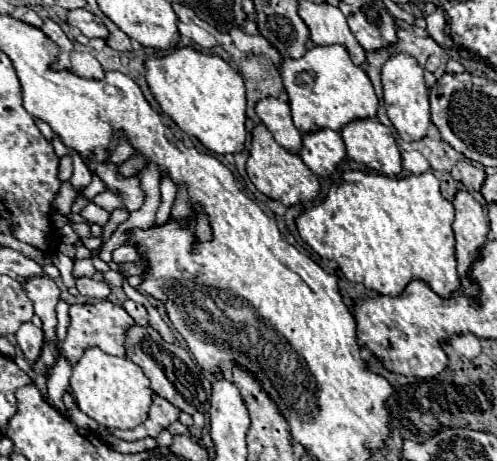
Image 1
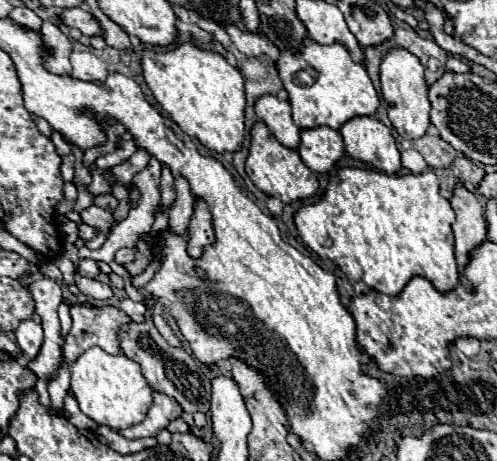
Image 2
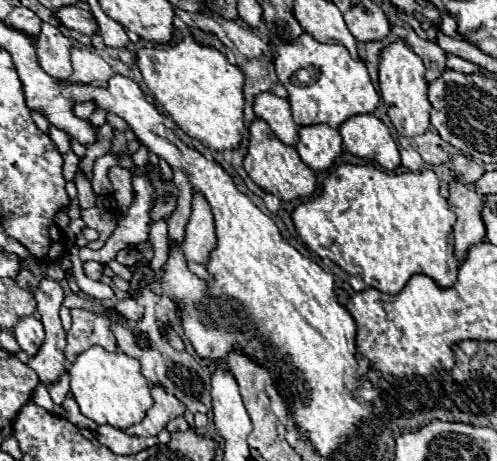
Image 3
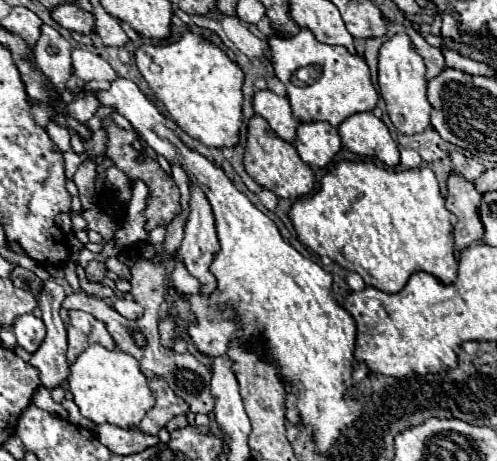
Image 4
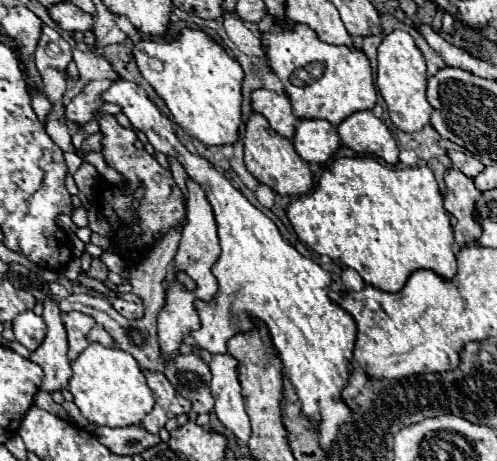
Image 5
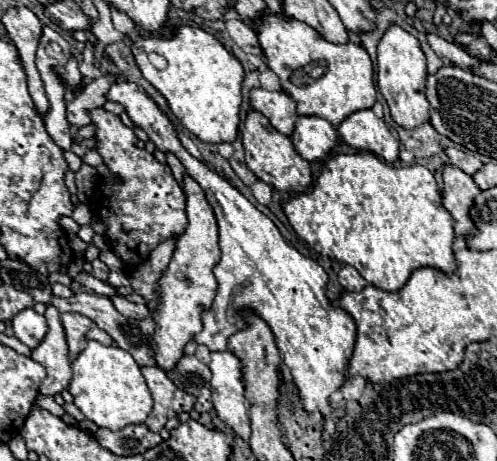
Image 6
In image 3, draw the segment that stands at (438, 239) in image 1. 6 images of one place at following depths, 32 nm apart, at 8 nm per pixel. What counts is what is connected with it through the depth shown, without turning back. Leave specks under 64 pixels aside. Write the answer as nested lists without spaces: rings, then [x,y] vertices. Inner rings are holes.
[[[342,164],[338,166],[336,170],[332,170],[328,174],[328,178],[324,180],[324,188],[318,196],[314,196],[314,200],[308,200],[304,204],[300,204],[294,214],[292,214],[292,220],[294,220],[294,226],[298,230],[298,236],[302,238],[302,242],[314,250],[318,256],[322,258],[330,258],[332,262],[336,262],[346,274],[350,276],[360,276],[370,288],[376,288],[384,294],[398,294],[404,284],[414,276],[414,274],[426,274],[428,278],[432,278],[440,288],[452,288],[452,284],[456,284],[458,280],[458,262],[454,258],[454,236],[452,236],[452,224],[456,222],[456,214],[448,208],[448,200],[440,196],[438,192],[438,178],[436,174],[426,168],[422,172],[392,172],[388,174],[386,170],[382,168],[376,168],[372,164],[366,164],[366,166],[352,166],[352,164]]]

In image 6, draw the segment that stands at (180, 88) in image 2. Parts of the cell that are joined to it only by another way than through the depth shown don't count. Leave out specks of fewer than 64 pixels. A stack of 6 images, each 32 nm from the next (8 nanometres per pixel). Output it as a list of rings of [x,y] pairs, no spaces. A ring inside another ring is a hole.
[[[182,26],[172,38],[148,36],[132,44],[142,76],[166,98],[178,122],[208,144],[234,142],[240,124],[242,64],[212,34],[198,26]]]

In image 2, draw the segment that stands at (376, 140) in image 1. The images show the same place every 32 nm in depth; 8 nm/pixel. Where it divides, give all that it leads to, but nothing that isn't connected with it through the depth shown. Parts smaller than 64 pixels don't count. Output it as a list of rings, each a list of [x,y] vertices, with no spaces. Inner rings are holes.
[[[374,116],[352,118],[340,128],[346,144],[346,154],[354,160],[372,164],[380,172],[396,174],[400,166],[400,152],[388,126]]]

